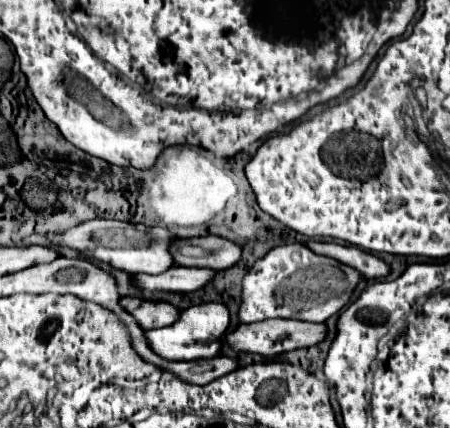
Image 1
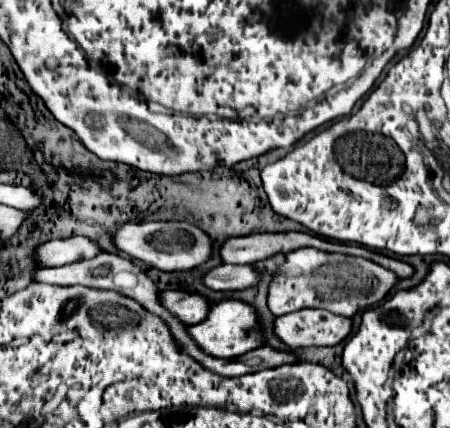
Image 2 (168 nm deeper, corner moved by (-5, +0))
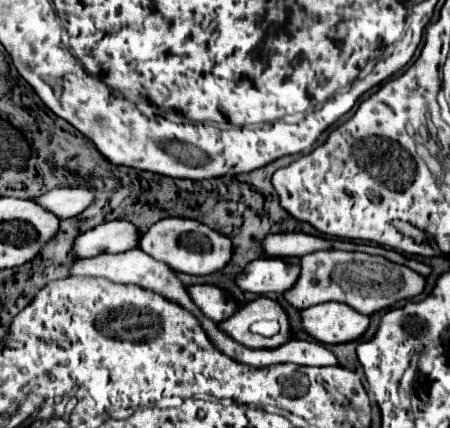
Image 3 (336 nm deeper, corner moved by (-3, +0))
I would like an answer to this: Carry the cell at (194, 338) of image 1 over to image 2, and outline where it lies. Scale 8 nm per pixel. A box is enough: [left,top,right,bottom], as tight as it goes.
[189,299,265,359]

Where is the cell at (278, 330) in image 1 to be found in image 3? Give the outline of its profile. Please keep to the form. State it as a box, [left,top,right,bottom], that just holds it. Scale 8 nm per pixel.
[299,303,369,343]

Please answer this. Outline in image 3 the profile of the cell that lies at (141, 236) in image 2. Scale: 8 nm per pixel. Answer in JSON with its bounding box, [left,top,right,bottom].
[139,217,231,275]

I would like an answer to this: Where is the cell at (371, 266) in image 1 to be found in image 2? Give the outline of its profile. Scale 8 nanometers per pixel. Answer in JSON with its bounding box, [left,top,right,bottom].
[221,233,415,279]

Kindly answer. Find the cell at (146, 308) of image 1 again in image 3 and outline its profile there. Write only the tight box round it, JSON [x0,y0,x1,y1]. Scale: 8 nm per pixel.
[187,285,237,321]

